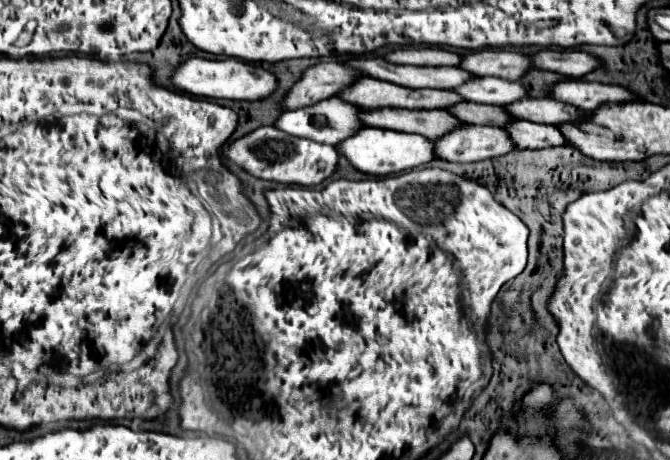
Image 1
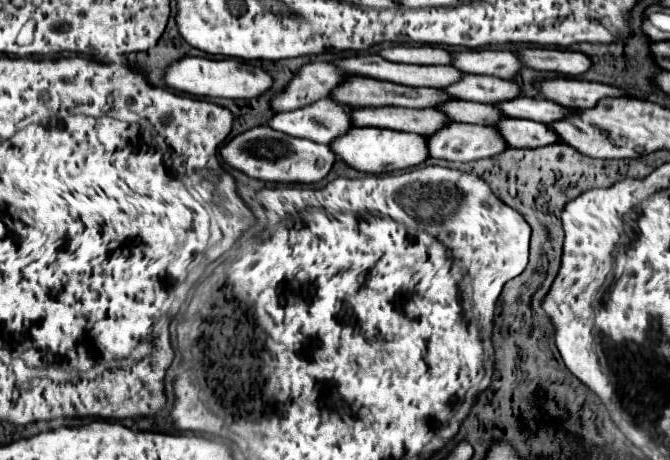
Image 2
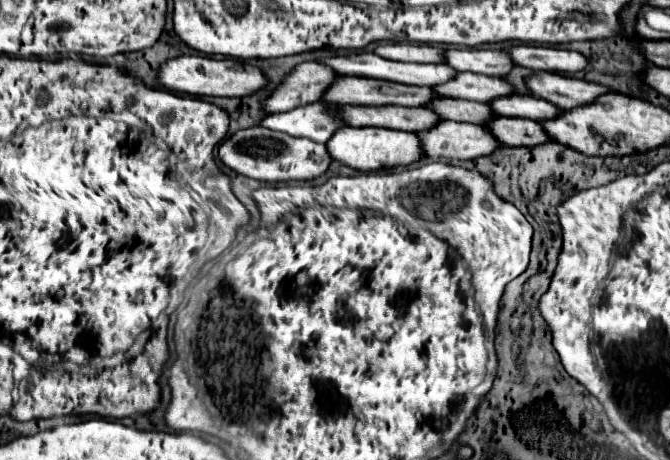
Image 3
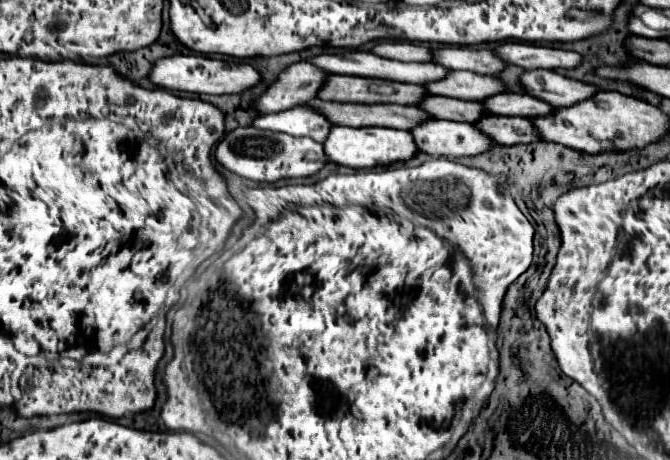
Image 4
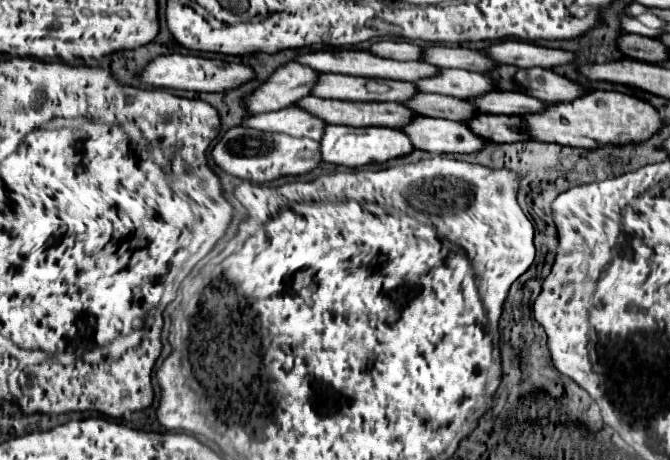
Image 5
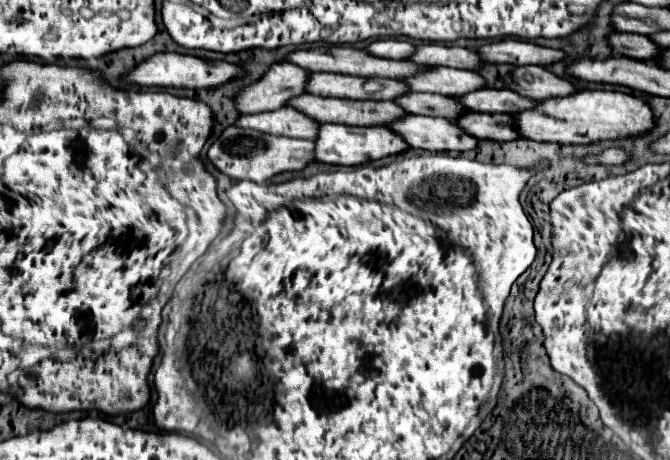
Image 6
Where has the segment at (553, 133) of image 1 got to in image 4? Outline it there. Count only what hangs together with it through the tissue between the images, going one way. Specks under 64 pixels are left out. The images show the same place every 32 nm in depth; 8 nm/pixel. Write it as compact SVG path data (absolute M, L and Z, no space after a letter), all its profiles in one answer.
M486 116L476 124L484 134L492 136L496 144L514 146L514 144L532 144L540 142L536 126L528 118L508 118L508 116Z

